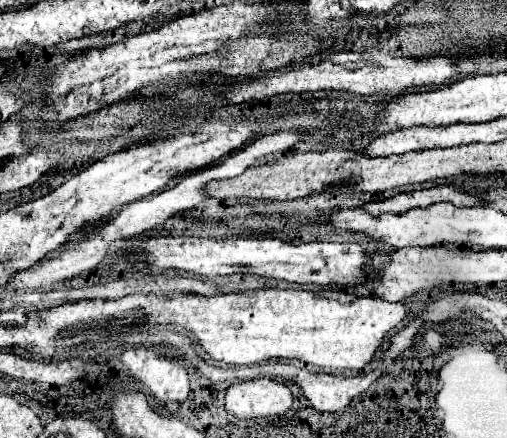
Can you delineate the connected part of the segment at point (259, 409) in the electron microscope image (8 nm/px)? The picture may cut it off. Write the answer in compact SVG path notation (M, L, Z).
M258 378L232 384L226 392L226 412L238 420L282 416L292 406L292 392L272 378Z

